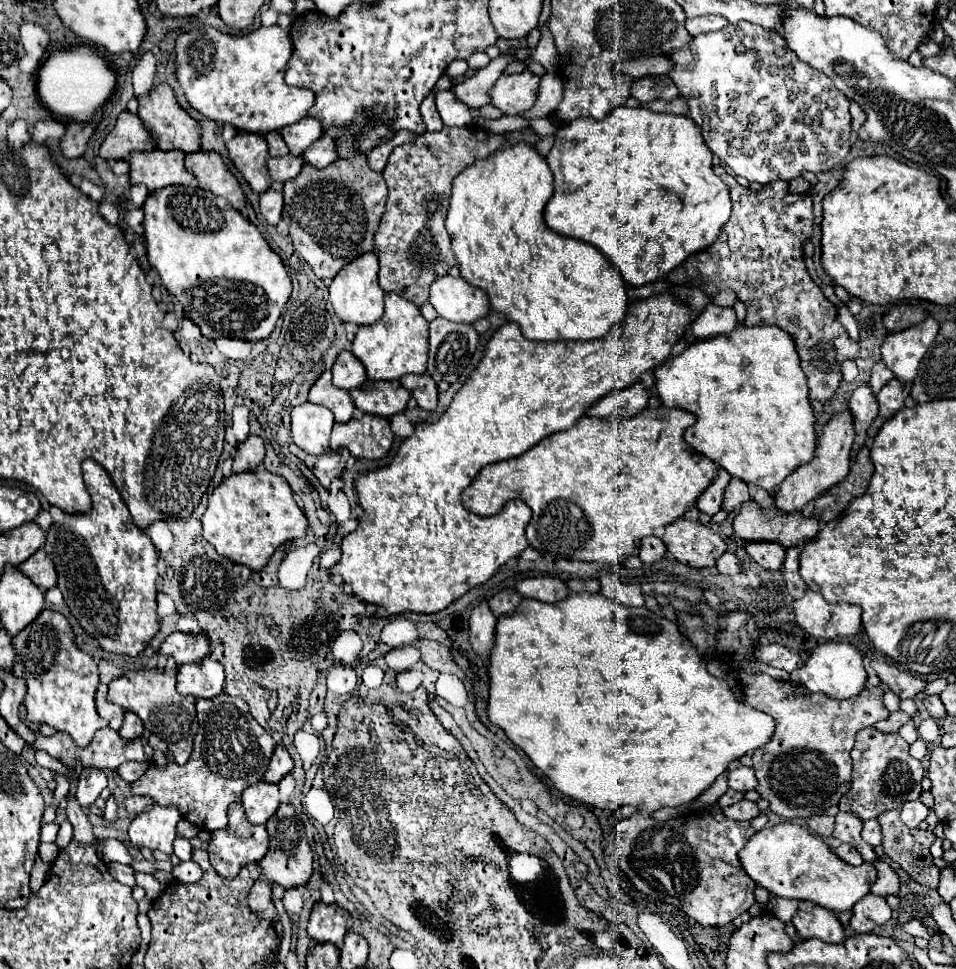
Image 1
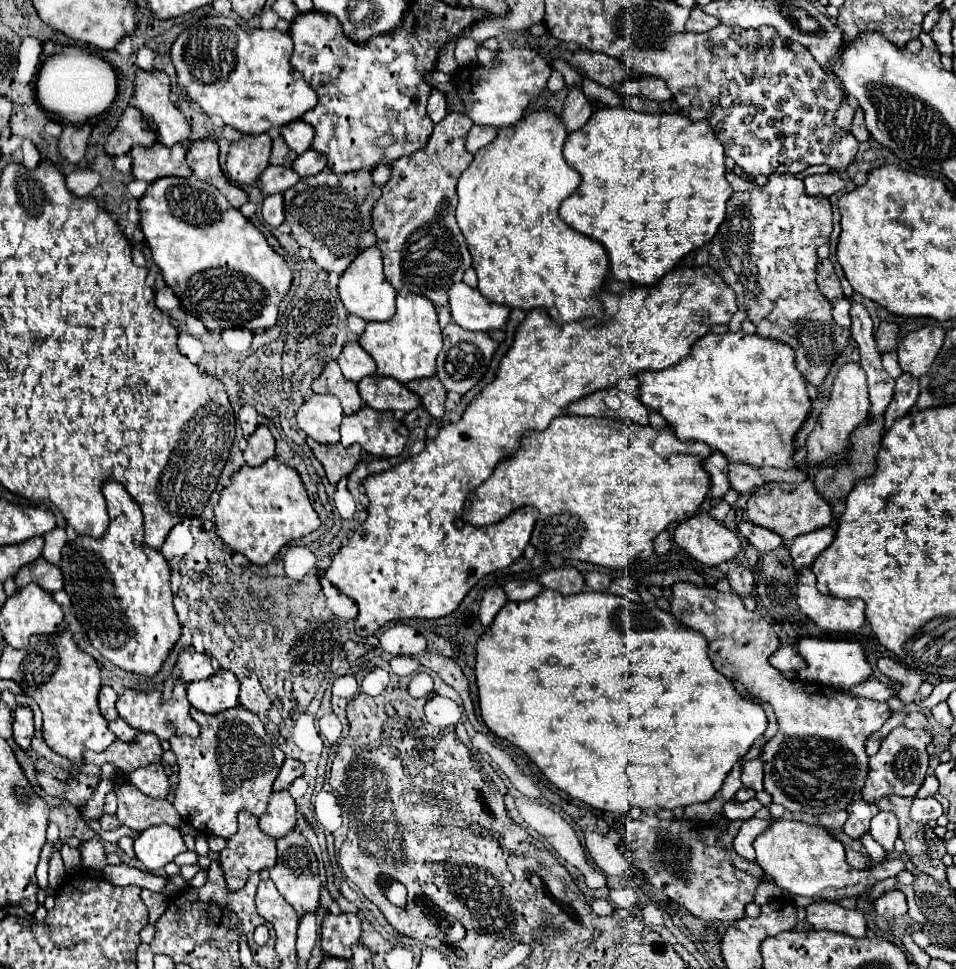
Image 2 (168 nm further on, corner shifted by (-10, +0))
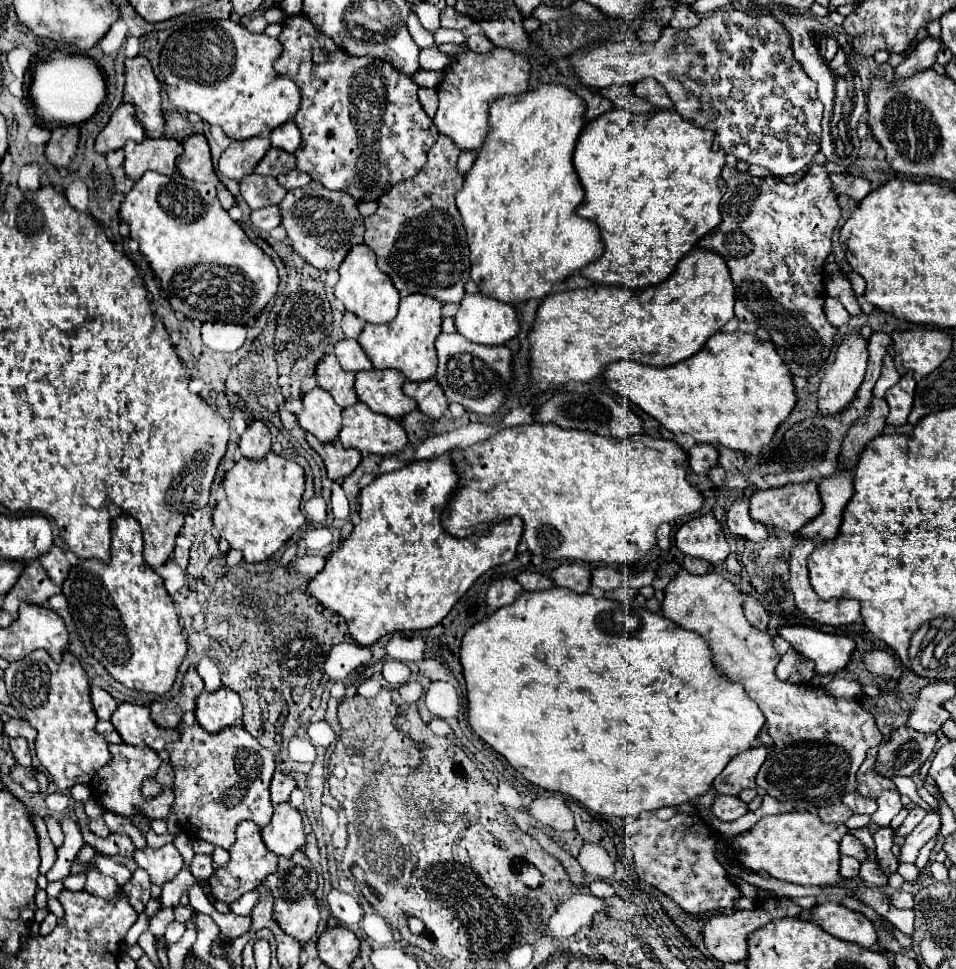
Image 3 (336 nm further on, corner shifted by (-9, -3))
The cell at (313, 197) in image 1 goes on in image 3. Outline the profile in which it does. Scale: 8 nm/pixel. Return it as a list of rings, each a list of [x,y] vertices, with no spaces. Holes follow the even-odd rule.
[[[311,182],[303,188],[289,190],[279,204],[281,226],[287,230],[293,250],[317,270],[337,270],[349,250],[363,244],[363,216],[357,208],[357,200],[347,192],[323,188],[319,182]]]

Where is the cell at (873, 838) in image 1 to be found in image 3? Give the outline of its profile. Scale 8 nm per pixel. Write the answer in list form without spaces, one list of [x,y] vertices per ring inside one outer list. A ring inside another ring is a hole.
[[[883,792],[879,798],[877,798],[877,812],[871,816],[871,822],[877,826],[877,828],[889,828],[891,820],[901,812],[903,804],[899,800],[899,792]]]

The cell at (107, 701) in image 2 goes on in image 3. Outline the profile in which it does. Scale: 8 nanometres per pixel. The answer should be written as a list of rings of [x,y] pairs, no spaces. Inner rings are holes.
[[[91,686],[91,702],[93,702],[93,708],[101,720],[109,720],[117,708],[115,698],[99,686]]]

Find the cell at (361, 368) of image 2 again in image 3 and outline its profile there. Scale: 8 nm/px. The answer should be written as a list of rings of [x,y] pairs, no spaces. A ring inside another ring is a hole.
[[[341,340],[341,342],[337,342],[333,352],[335,352],[341,368],[347,372],[361,372],[361,370],[373,368],[371,360],[367,358],[367,354],[363,352],[363,348],[359,346],[357,340]]]

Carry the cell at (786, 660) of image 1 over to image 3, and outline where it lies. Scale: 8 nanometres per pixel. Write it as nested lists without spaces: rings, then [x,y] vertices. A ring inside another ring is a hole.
[[[791,648],[781,656],[777,664],[777,676],[793,684],[807,684],[815,676],[815,664]]]

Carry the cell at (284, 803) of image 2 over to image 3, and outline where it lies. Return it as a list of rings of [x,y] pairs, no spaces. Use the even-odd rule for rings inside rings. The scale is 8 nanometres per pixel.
[[[289,802],[277,804],[271,822],[261,828],[265,846],[277,856],[291,856],[305,844],[301,814]]]

